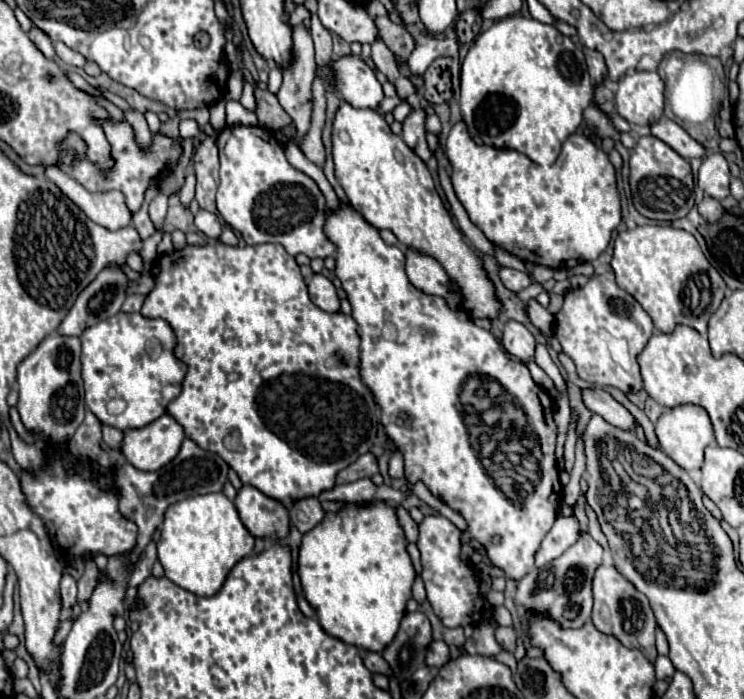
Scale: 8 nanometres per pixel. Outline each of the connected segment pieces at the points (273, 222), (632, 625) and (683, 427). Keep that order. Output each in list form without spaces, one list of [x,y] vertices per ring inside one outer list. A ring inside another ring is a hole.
[[[232,126],[222,130],[216,144],[220,148],[220,186],[216,196],[218,212],[234,230],[242,234],[246,244],[282,244],[290,256],[306,254],[308,258],[328,258],[336,254],[334,242],[330,242],[324,234],[326,200],[318,184],[286,160],[284,148],[272,130],[260,126]]]
[[[600,564],[594,572],[592,582],[592,594],[594,594],[594,610],[592,610],[592,622],[600,632],[616,636],[626,648],[636,648],[648,656],[648,660],[654,662],[656,658],[656,646],[654,646],[654,612],[648,604],[648,598],[638,592],[630,580],[626,580],[616,566],[612,564]]]
[[[682,404],[664,412],[656,422],[656,436],[660,448],[684,470],[698,470],[704,462],[704,448],[716,442],[710,416],[706,414],[706,410],[702,410],[702,406],[694,404]]]

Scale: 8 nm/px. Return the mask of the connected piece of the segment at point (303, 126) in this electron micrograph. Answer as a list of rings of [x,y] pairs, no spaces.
[[[298,24],[292,28],[292,54],[294,58],[290,60],[290,64],[284,66],[284,82],[280,92],[276,94],[282,108],[288,112],[288,116],[292,118],[296,132],[294,138],[302,138],[306,136],[308,128],[310,128],[310,118],[312,118],[312,82],[314,82],[314,44],[312,44],[312,36],[308,32],[308,28],[304,24]]]

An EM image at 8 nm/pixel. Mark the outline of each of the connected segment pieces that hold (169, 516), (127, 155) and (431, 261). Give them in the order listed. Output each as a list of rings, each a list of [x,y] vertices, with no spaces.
[[[222,492],[174,502],[174,506],[168,506],[160,530],[158,560],[166,576],[180,588],[198,596],[216,594],[234,564],[254,550],[254,536],[246,530],[234,504]]]
[[[102,122],[102,126],[104,126],[106,138],[112,146],[112,158],[116,160],[116,166],[108,174],[102,174],[98,168],[94,168],[94,164],[86,162],[86,160],[80,160],[74,168],[68,168],[64,164],[60,164],[60,168],[66,174],[70,174],[76,182],[80,182],[84,188],[88,188],[90,192],[98,192],[98,190],[120,190],[120,192],[124,192],[128,210],[134,214],[142,206],[142,198],[144,198],[144,192],[148,188],[148,182],[152,178],[162,176],[170,166],[174,166],[182,148],[176,140],[170,140],[170,138],[158,134],[158,136],[154,136],[154,142],[148,150],[140,150],[136,140],[134,140],[134,130],[128,122]]]
[[[406,248],[406,276],[408,280],[426,294],[444,296],[452,308],[458,308],[460,298],[448,286],[448,274],[444,272],[442,264],[424,252],[414,248]]]

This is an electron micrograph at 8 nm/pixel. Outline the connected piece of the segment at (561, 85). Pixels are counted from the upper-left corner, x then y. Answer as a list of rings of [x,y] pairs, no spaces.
[[[508,16],[502,20],[496,20],[488,30],[484,30],[482,34],[478,34],[478,38],[474,40],[474,44],[470,46],[464,62],[462,62],[462,76],[460,76],[460,110],[462,110],[462,118],[466,122],[468,128],[478,128],[478,132],[482,134],[480,140],[486,146],[494,146],[494,148],[510,148],[516,150],[520,154],[526,154],[530,160],[534,160],[538,166],[550,166],[562,148],[562,142],[576,132],[576,128],[582,122],[582,112],[584,108],[592,102],[592,84],[590,84],[590,76],[588,76],[588,68],[586,68],[586,60],[584,60],[584,52],[582,48],[578,48],[568,36],[562,36],[554,26],[550,24],[542,24],[534,18],[522,18],[522,16]]]

